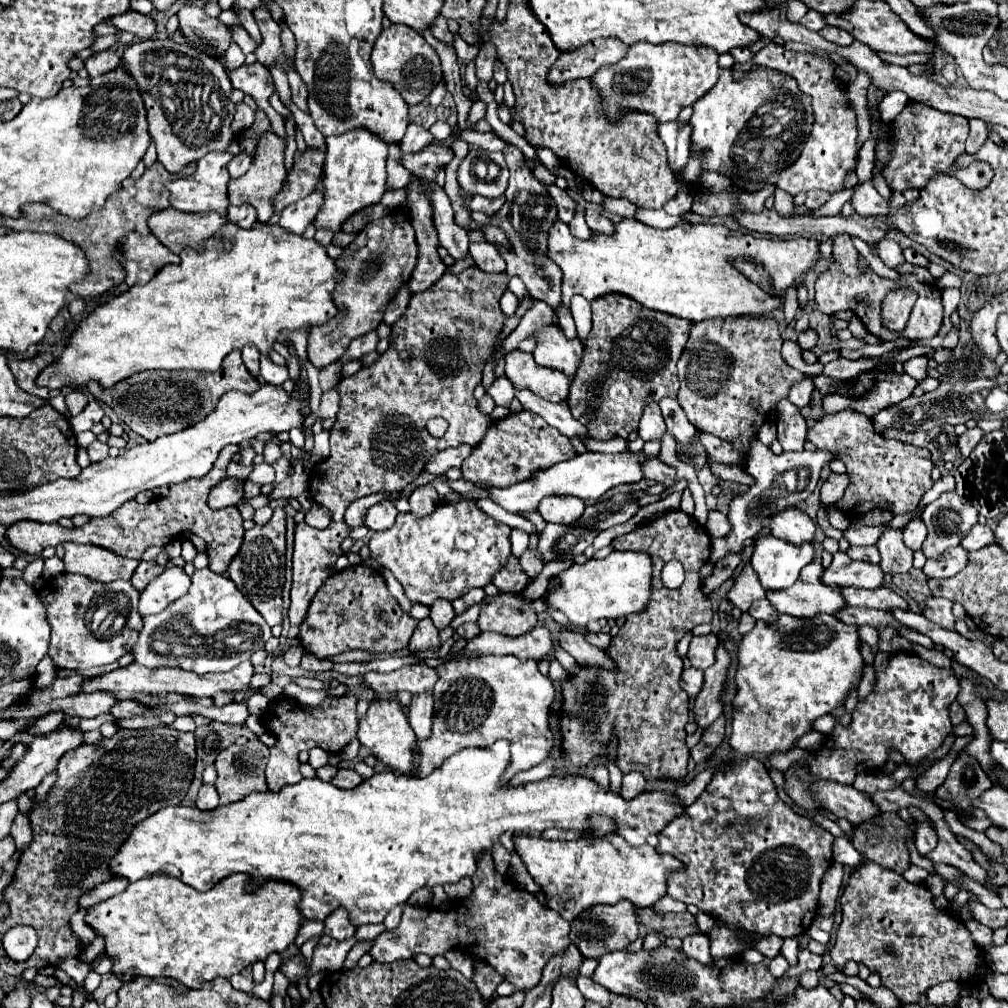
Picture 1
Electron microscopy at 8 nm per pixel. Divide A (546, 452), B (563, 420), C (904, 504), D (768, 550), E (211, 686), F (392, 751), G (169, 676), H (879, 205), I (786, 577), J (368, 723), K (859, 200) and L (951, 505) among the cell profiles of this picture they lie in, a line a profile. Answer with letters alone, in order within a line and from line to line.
A
B
C
D I
E G
F J
H K
L

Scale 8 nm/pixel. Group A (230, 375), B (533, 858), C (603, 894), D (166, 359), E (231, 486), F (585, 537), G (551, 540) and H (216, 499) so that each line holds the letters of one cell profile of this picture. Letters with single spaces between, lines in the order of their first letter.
A
B C
D
E H
F G

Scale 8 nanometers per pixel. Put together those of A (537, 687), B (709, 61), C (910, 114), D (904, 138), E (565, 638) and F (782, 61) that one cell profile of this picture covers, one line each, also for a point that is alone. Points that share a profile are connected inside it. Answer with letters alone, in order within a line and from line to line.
A
B
C D
E
F

